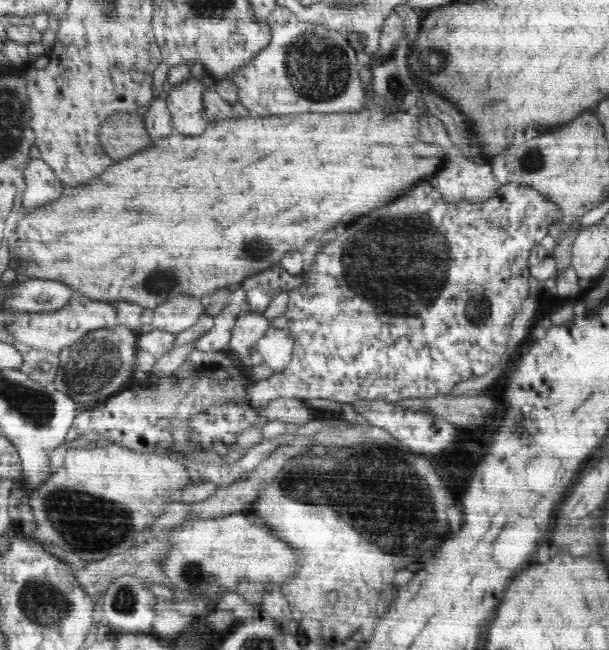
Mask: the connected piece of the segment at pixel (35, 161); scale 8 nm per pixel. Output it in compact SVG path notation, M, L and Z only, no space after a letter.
M36 152L36 158L32 156L26 165L24 178L26 182L26 194L24 194L24 208L34 210L44 204L52 203L56 200L64 188L62 181L58 180L54 170L40 160Z

